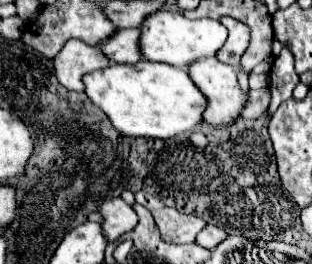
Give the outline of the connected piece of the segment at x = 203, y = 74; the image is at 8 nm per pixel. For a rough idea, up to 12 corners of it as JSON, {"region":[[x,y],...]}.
{"region":[[216,58],[188,70],[206,94],[204,120],[228,126],[242,116],[248,92],[236,70]]}

